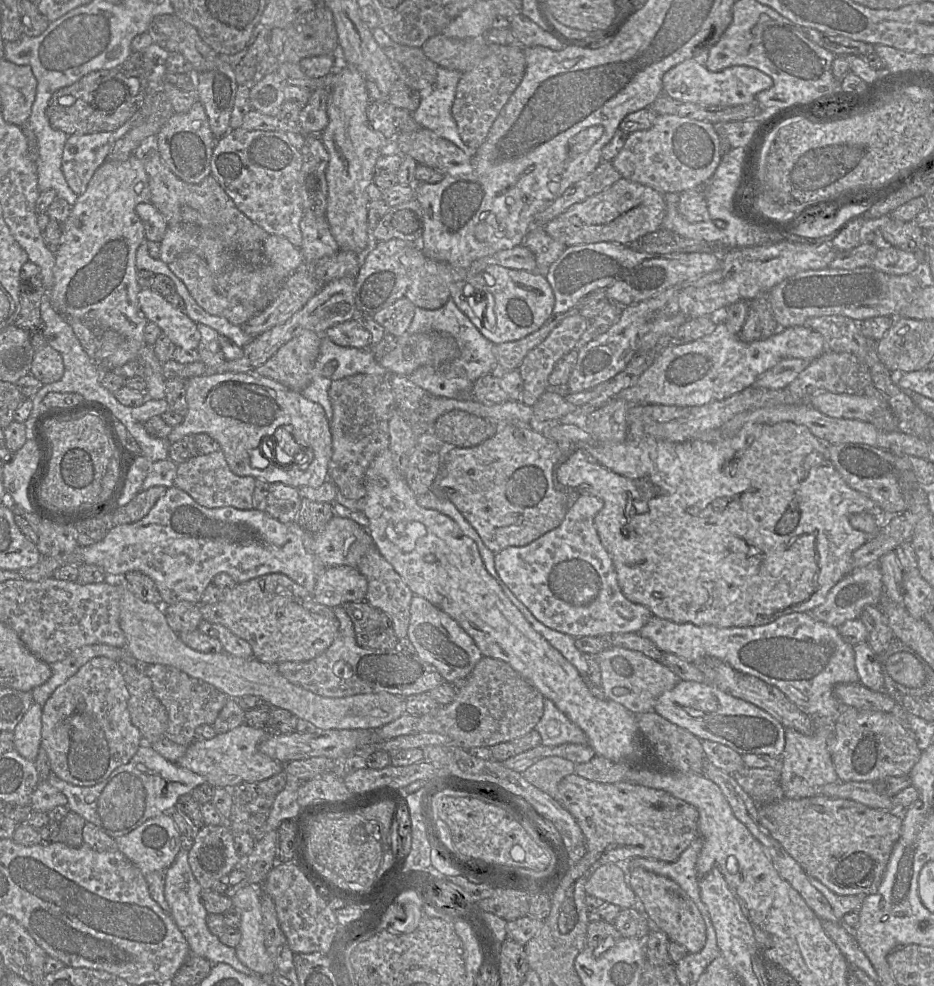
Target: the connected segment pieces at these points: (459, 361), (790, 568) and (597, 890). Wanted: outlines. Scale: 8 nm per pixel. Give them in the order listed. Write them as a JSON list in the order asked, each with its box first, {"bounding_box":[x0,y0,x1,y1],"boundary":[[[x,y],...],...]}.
[{"bounding_box":[406,299,498,399],"boundary":[[[449,299],[441,308],[426,310],[415,308],[413,319],[406,334],[441,333],[452,336],[458,346],[458,355],[439,368],[422,366],[407,378],[420,388],[436,397],[468,399],[474,383],[484,375],[497,374],[498,364],[494,355],[494,344],[481,335],[471,321]]]},{"bounding_box":[554,421,879,627],"boundary":[[[788,421],[779,422],[772,425],[747,423],[732,437],[723,438],[717,442],[707,442],[699,439],[691,439],[683,442],[670,442],[655,439],[649,435],[646,435],[645,433],[639,440],[634,440],[628,438],[626,435],[625,441],[621,443],[597,442],[595,445],[591,445],[586,442],[576,442],[570,444],[570,446],[561,446],[562,458],[555,467],[554,479],[557,486],[566,492],[577,491],[580,493],[588,493],[603,501],[603,508],[595,516],[594,524],[602,545],[613,561],[619,587],[628,600],[633,603],[646,606],[656,617],[667,619],[675,623],[692,623],[697,626],[712,625],[716,627],[754,627],[768,624],[778,617],[792,612],[803,613],[810,611],[823,603],[830,589],[845,575],[852,571],[852,555],[854,551],[865,544],[870,538],[870,536],[865,532],[853,528],[849,522],[849,517],[853,514],[862,512],[879,512],[876,504],[865,494],[851,488],[842,479],[829,459],[827,448],[828,445],[816,438],[806,426],[798,425]]]},{"bounding_box":[585,863,639,909],"boundary":[[[606,863],[598,867],[586,882],[585,891],[622,909],[639,907],[638,897],[628,884],[625,864]]]}]

